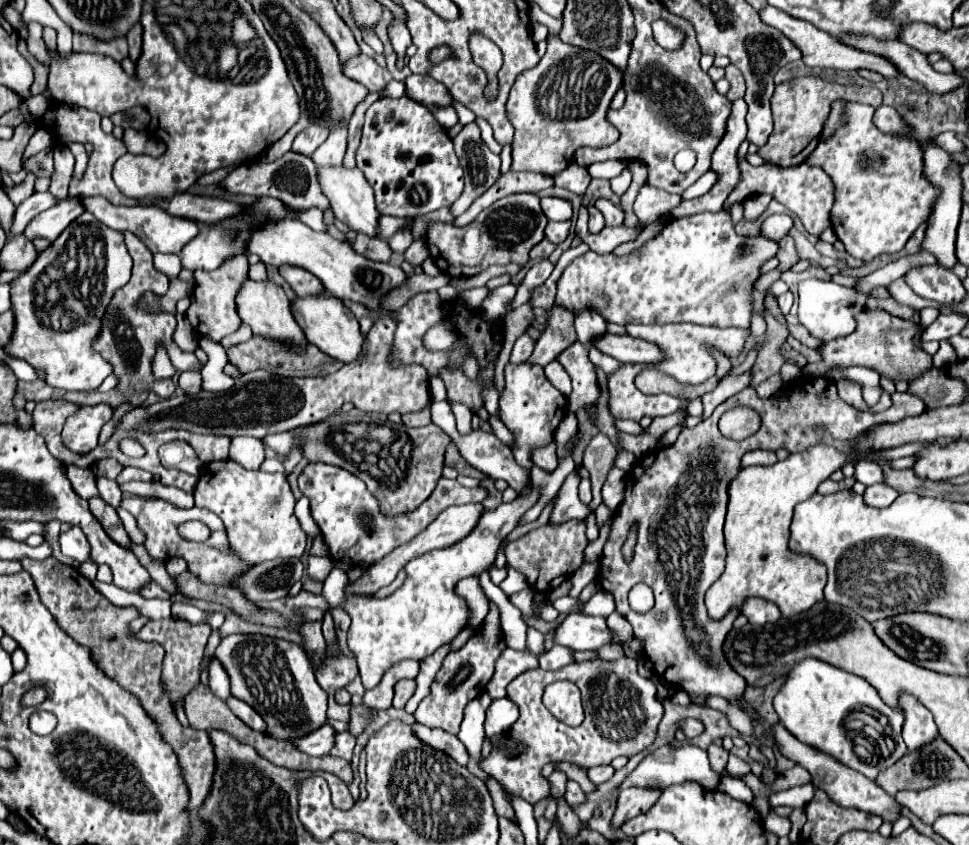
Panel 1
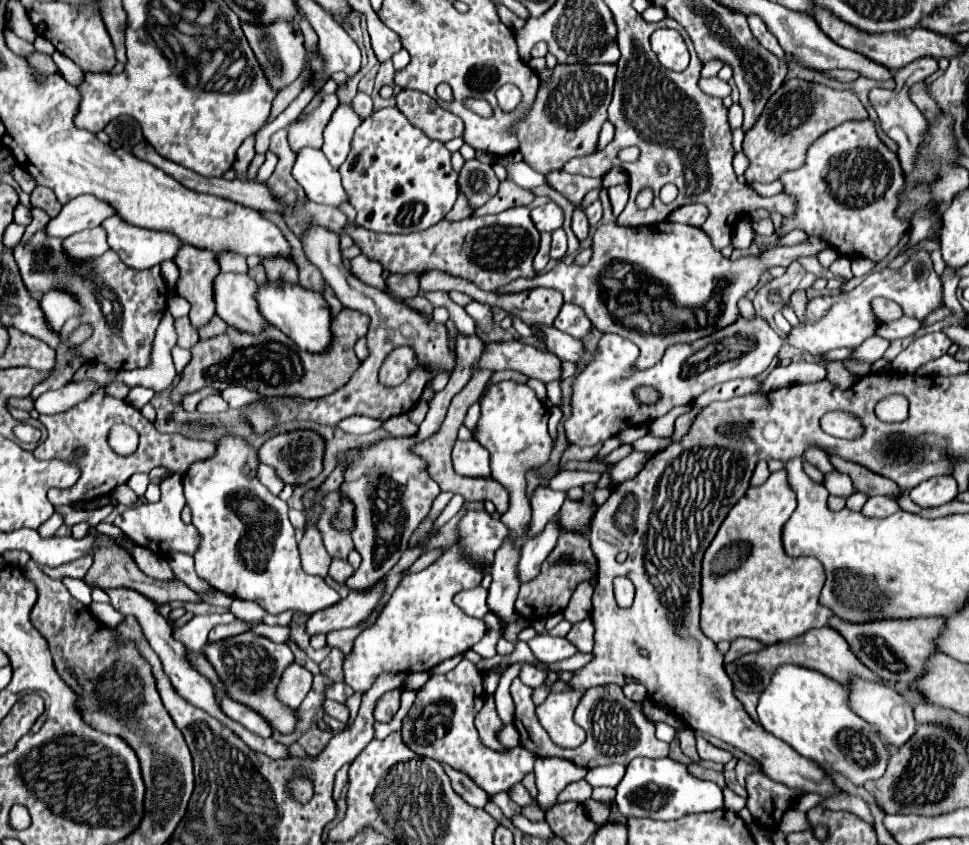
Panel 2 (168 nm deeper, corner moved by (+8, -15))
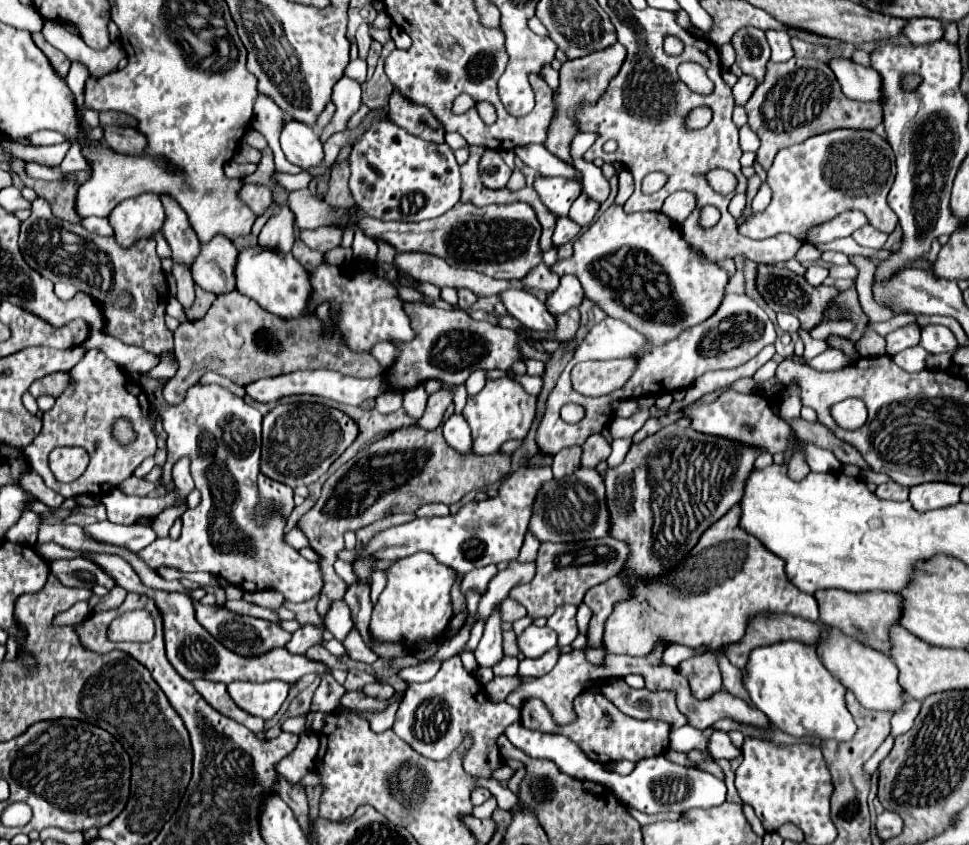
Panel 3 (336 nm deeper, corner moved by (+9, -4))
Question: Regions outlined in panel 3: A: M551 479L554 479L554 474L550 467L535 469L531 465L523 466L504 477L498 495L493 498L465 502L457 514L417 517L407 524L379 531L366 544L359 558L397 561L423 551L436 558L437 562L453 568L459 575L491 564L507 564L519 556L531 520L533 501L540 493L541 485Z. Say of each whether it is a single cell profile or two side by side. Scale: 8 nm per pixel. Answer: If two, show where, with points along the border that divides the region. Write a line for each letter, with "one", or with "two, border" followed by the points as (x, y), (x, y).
A: one

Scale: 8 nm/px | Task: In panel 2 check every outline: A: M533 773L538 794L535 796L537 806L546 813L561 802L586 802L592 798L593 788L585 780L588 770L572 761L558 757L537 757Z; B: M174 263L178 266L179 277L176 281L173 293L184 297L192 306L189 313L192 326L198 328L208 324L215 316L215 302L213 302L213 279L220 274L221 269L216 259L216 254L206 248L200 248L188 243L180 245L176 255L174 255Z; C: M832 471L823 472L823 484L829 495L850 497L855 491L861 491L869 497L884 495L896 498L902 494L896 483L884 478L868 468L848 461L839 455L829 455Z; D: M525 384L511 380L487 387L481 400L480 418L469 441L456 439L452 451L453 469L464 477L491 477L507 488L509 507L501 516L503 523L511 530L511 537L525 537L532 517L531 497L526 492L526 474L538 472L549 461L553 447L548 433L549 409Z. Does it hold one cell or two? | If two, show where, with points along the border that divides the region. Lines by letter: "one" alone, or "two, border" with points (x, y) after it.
A: two, border (584, 779), (581, 778), (571, 782), (558, 795), (557, 802)
B: one
C: two, border (833, 470), (843, 472), (849, 478), (855, 490)
D: two, border (473, 439), (486, 449), (491, 475)

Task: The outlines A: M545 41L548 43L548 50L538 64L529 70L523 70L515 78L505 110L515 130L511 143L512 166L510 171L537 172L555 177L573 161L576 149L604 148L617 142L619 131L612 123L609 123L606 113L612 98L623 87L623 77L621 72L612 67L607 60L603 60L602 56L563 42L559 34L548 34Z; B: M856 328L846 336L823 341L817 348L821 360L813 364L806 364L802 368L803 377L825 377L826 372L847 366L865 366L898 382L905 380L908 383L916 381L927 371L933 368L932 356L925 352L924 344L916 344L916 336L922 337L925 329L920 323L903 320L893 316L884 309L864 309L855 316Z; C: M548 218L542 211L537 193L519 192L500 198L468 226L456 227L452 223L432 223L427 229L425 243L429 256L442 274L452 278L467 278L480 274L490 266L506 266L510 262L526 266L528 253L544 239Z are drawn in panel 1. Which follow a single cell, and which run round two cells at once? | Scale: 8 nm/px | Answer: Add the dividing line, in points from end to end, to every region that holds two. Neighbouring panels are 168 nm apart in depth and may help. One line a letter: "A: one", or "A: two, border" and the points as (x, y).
A: one
B: one
C: one

